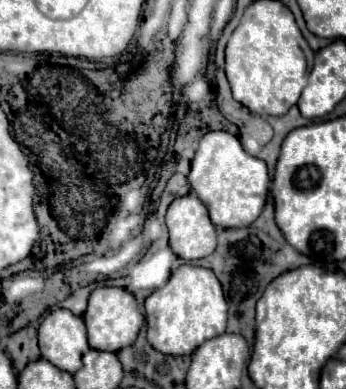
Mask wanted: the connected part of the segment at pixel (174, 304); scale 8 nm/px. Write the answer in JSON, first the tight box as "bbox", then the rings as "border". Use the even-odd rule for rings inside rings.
{"bbox":[146,265,228,355],"border":[[[180,265],[170,281],[146,297],[146,337],[150,345],[164,355],[190,355],[206,339],[222,335],[226,329],[228,303],[212,269]]]}

